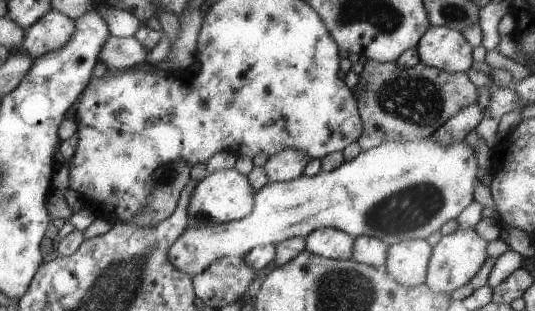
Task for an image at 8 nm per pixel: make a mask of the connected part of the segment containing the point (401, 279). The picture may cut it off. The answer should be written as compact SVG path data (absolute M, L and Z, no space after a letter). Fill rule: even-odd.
M424 239L405 240L387 247L384 270L400 285L411 287L424 281L432 250Z

